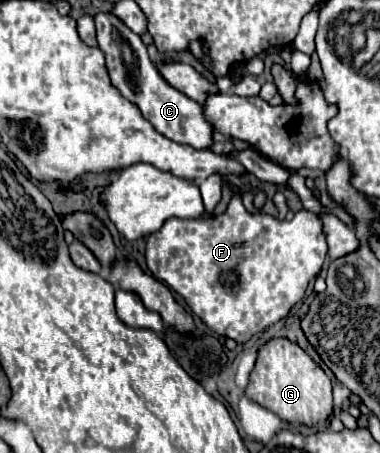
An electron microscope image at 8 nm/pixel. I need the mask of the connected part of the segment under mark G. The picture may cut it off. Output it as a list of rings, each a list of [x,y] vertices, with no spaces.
[[[271,339],[259,349],[259,357],[245,395],[287,423],[311,427],[327,421],[333,411],[331,379],[297,343],[291,343],[289,339]]]

